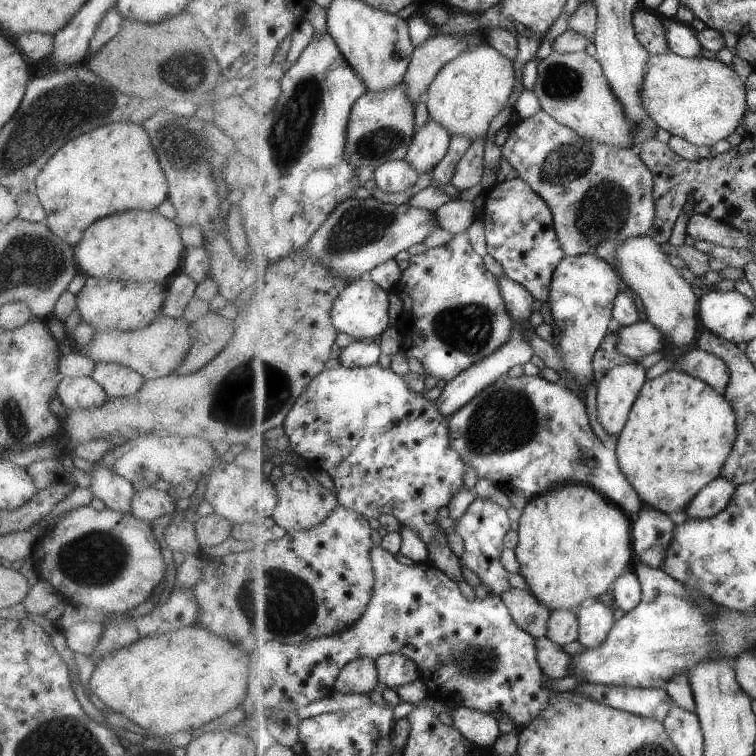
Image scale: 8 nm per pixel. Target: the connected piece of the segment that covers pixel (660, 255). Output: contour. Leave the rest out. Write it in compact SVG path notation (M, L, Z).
M634 236L618 246L620 274L637 293L645 306L647 320L664 334L666 349L689 346L702 331L699 316L699 294L679 273L680 264L673 260L655 237Z

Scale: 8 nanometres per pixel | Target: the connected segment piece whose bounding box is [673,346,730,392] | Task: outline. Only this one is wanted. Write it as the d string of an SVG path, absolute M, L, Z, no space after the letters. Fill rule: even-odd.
M698 346L677 357L673 368L696 376L721 392L725 392L730 382L730 369L727 363Z

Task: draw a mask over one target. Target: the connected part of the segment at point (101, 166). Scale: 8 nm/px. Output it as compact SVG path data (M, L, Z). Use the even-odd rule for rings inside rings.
M114 122L68 140L36 174L34 185L47 228L71 247L93 221L123 211L152 211L167 196L167 181L140 124Z

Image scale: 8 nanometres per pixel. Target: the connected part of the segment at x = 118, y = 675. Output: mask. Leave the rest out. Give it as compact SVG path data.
M197 625L181 627L158 635L139 637L120 649L102 656L94 666L88 686L103 704L121 713L151 735L163 735L201 729L210 720L234 709L245 698L247 686L247 654L228 640Z

